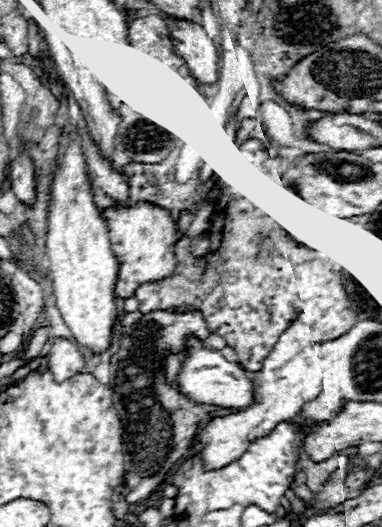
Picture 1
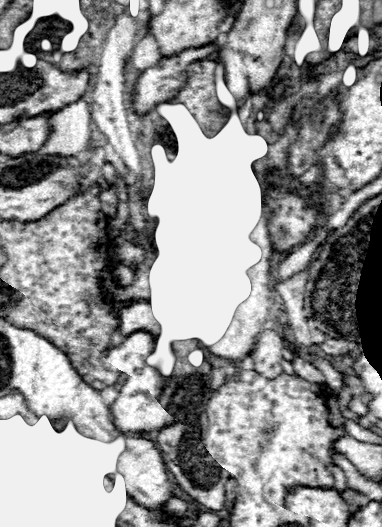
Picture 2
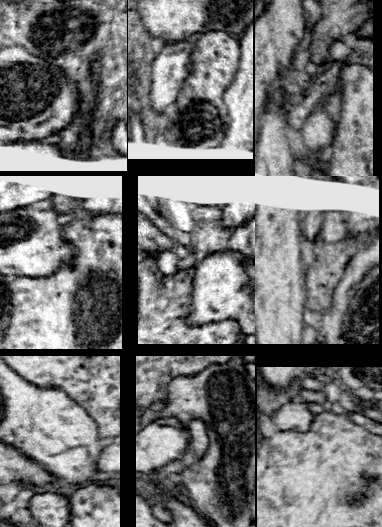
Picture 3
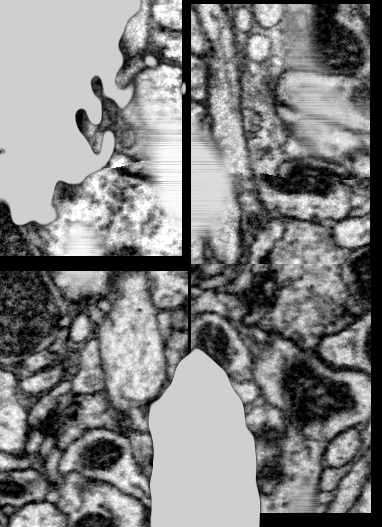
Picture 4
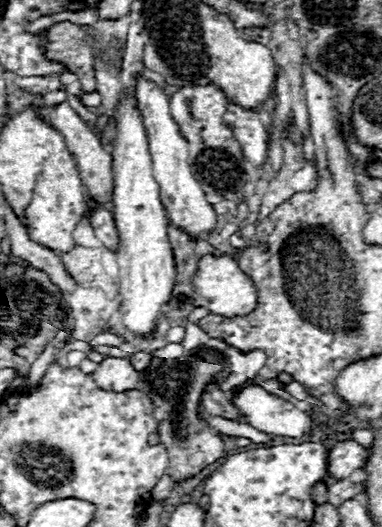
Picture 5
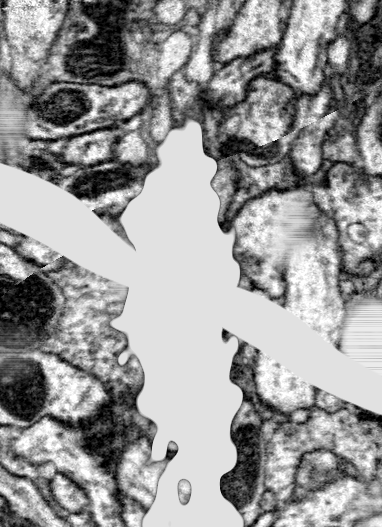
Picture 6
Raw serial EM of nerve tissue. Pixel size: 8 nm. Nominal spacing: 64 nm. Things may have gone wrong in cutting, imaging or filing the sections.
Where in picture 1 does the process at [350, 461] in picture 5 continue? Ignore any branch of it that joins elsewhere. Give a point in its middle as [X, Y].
[317, 445]

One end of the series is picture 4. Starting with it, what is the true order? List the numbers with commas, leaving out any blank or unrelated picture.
4, 6, 2, 1, 3, 5

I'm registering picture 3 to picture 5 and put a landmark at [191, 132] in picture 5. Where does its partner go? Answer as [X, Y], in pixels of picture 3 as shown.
[221, 83]

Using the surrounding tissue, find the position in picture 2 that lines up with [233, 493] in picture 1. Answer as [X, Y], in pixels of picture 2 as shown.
[132, 523]

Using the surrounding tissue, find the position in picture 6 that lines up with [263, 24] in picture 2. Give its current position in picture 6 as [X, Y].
[309, 44]

